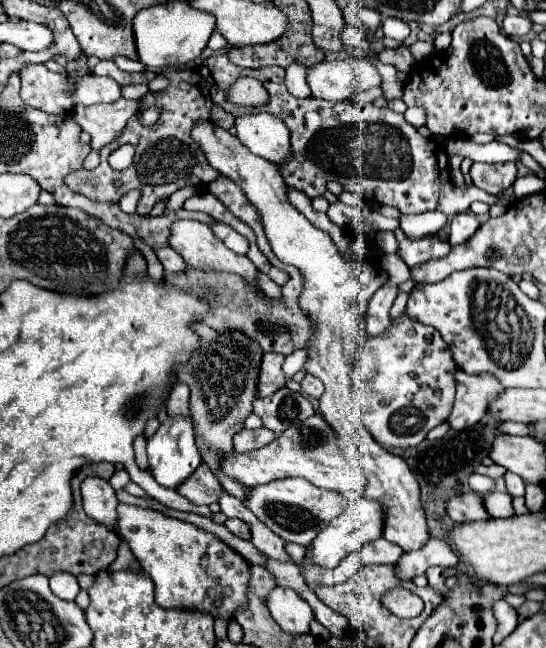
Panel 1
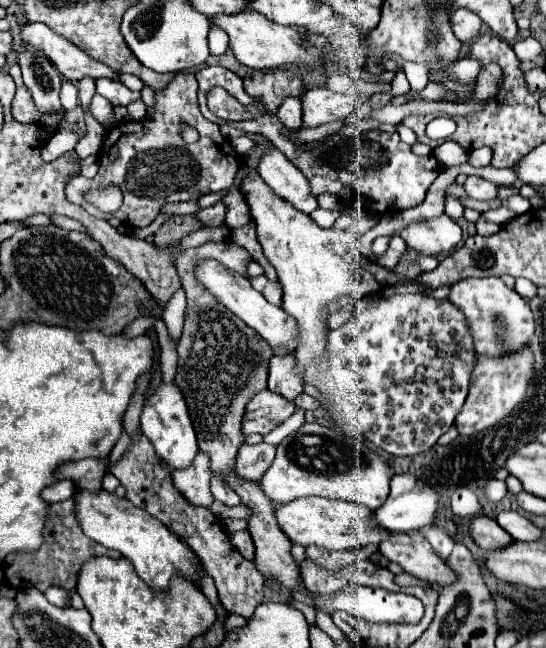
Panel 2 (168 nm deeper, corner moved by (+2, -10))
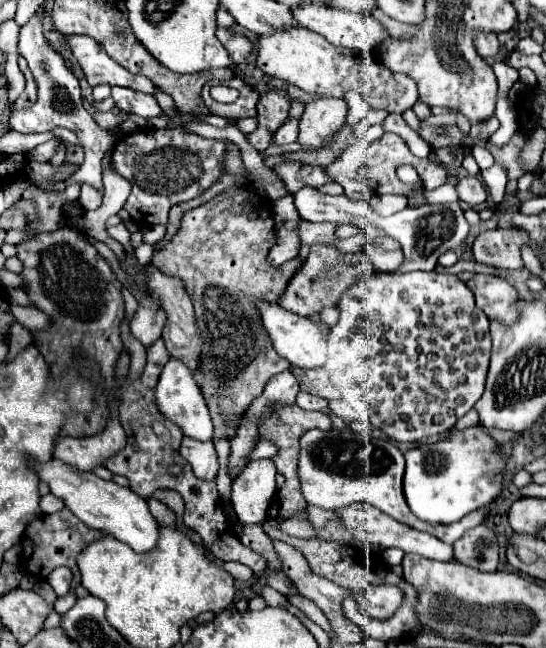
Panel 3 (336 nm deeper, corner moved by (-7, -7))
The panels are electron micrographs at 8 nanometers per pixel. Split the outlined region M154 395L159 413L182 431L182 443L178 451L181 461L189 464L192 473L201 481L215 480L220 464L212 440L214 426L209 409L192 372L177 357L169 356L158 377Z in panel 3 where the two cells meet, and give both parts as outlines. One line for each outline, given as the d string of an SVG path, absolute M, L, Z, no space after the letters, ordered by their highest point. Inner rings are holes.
M169 356L167 364L158 377L154 395L159 413L176 427L179 427L182 436L190 437L194 441L210 441L213 438L213 422L199 384L193 378L188 367L180 362L177 357Z
M182 436L179 447L181 461L190 465L192 473L201 481L213 481L219 471L219 457L215 452L213 440L194 441L190 437Z

